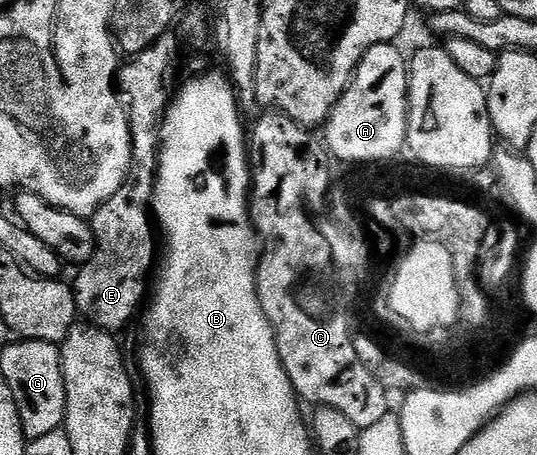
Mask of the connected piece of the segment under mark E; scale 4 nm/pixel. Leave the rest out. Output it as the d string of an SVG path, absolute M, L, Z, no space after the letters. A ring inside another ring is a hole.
M127 182L125 187L116 192L93 215L92 226L100 240L98 252L87 263L77 268L78 276L72 279L79 316L87 324L111 333L119 333L118 331L124 330L133 321L138 306L141 303L143 306L147 298L148 284L156 267L156 259L154 263L156 223L152 218L152 203L149 198L138 199L138 195L145 193L146 187L142 183L134 182Z

